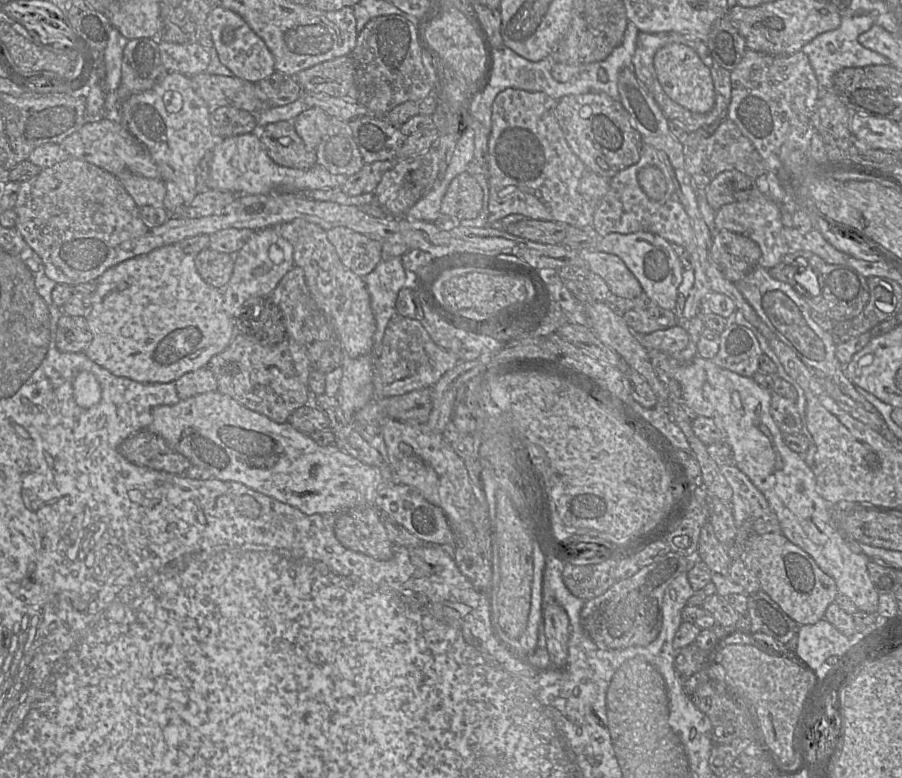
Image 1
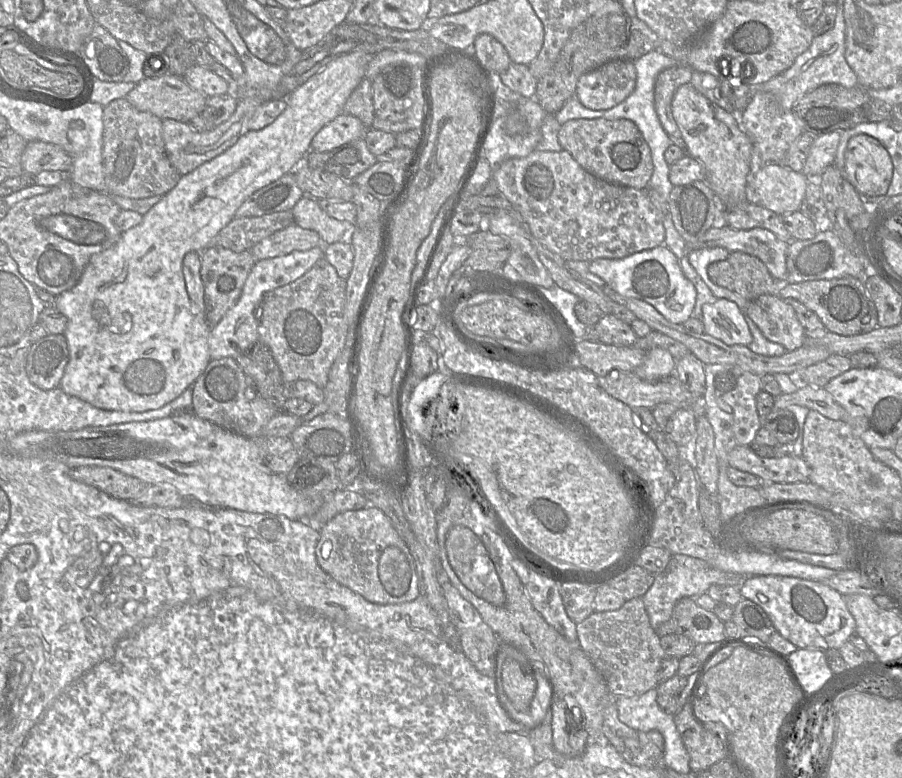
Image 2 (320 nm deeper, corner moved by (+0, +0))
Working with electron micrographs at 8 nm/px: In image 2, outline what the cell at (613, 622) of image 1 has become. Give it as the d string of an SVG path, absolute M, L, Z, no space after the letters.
M642 597L627 600L618 610L593 612L576 624L576 629L582 650L600 672L613 696L639 696L658 686L665 653L660 637L651 626Z

